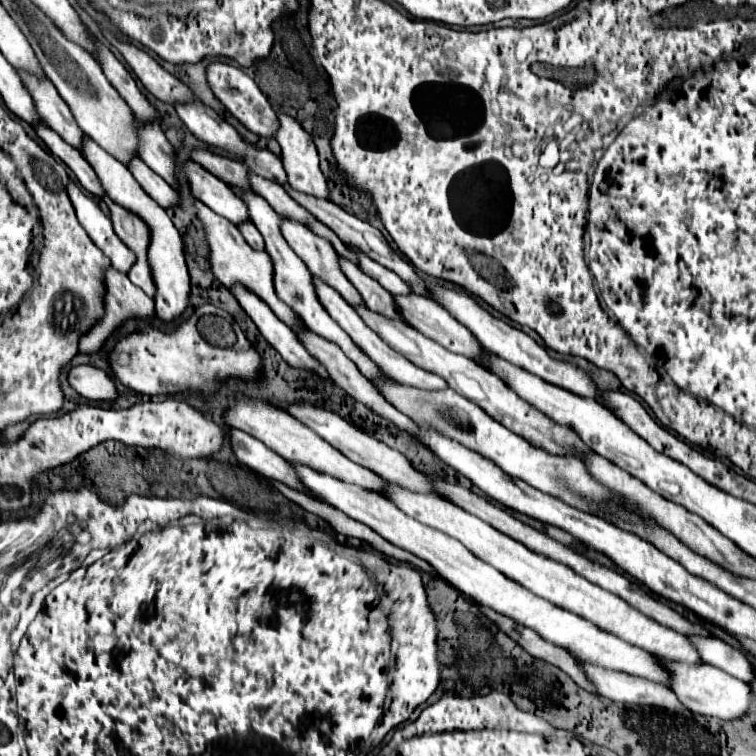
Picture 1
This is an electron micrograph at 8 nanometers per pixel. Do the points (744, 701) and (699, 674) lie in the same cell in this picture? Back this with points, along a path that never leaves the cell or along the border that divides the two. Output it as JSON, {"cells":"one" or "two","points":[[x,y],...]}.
{"cells":"one","points":[[722,683]]}

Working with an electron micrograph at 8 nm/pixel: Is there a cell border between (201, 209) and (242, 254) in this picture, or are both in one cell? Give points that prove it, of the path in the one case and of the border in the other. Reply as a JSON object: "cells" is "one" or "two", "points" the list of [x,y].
{"cells":"one","points":[[219,235]]}

